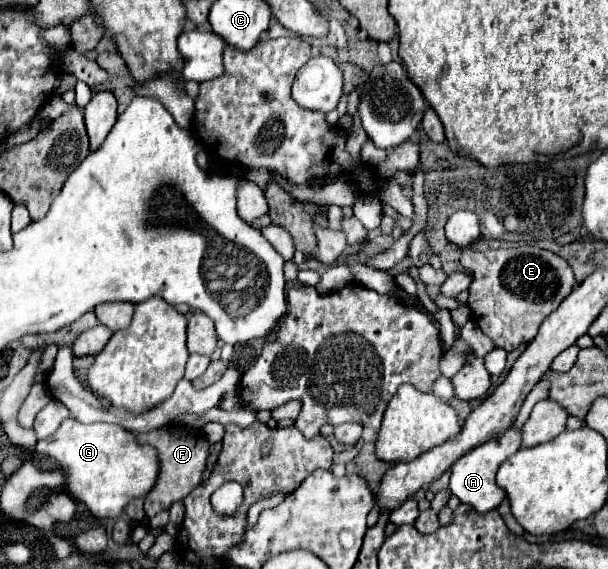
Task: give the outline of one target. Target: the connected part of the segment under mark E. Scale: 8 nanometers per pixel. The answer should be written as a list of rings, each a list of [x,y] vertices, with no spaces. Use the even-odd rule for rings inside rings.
[[[530,245],[488,251],[466,249],[460,263],[472,273],[468,307],[472,309],[474,323],[504,351],[514,351],[520,343],[530,343],[540,323],[558,309],[576,285],[572,267],[560,255]]]

